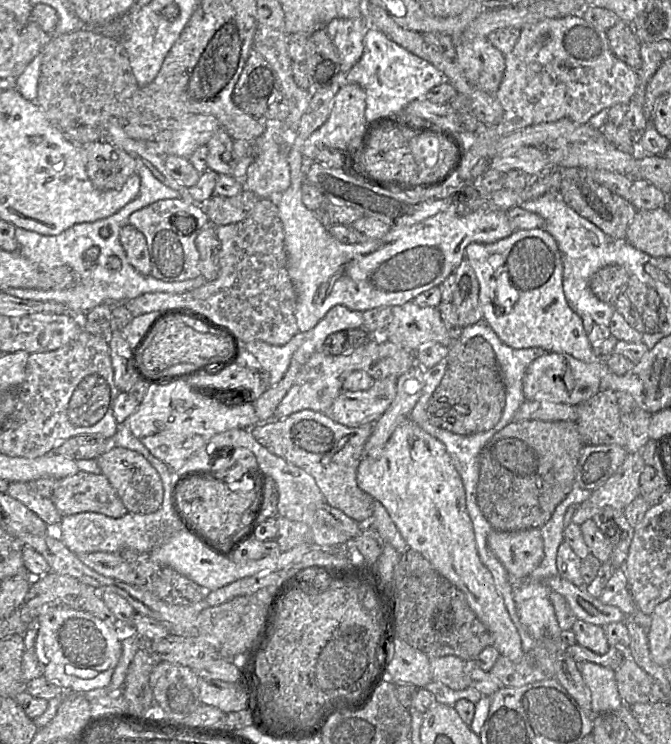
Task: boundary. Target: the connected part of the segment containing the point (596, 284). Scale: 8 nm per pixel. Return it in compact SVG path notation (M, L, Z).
M608 265L597 271L590 279L592 293L601 301L614 305L627 288L630 273L620 265Z

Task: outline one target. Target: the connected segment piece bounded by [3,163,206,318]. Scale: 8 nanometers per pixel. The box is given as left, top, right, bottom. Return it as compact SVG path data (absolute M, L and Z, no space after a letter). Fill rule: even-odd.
M138 163L135 174L140 177L139 194L135 199L107 218L75 224L56 236L45 236L16 227L15 238L18 242L18 253L43 270L68 266L74 274L74 284L72 286L51 290L6 288L3 291L20 299L61 303L67 308L70 315L80 318L106 301L129 301L142 294L154 292L179 294L205 284L206 280L202 275L185 281L164 282L151 275L141 274L129 263L120 242L120 230L128 224L129 216L133 212L159 200L179 198L178 191L161 183L144 164ZM91 247L99 248L99 255L94 261L83 258L84 253Z

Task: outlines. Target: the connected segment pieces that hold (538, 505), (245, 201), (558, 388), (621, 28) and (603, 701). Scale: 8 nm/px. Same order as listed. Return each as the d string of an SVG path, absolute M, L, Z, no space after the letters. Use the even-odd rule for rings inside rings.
M512 421L480 453L476 502L493 530L539 529L574 486L575 468L584 443L573 421Z
M243 189L233 197L213 194L203 205L209 222L217 227L243 221L254 210L259 200L256 194Z
M546 352L527 368L523 378L523 394L526 400L548 399L578 406L600 390L602 365L580 361L566 353Z
M619 20L606 31L612 53L629 67L638 71L642 65L641 46L632 24Z
M578 663L584 684L591 696L593 715L614 712L624 703L619 695L615 670L592 663Z

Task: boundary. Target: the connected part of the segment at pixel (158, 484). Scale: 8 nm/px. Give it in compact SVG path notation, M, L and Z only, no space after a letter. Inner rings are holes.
M112 447L96 461L128 512L151 514L160 508L164 496L162 480L141 454L122 447Z

